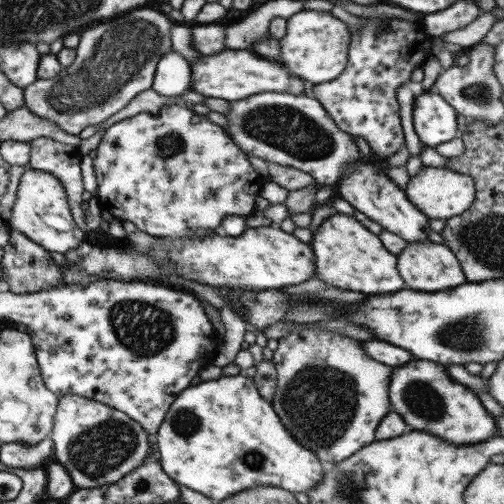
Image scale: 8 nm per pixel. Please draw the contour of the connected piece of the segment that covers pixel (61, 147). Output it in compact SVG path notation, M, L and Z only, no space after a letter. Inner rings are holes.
M40 137L30 143L32 168L52 174L62 184L68 194L68 205L77 226L87 233L89 228L84 221L82 193L85 191L81 176L81 159L83 155L78 147L60 143L53 138Z

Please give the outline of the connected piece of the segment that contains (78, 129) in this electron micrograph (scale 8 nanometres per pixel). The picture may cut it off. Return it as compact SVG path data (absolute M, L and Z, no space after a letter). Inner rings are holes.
M139 7L121 14L122 18L115 16L116 20L98 24L94 28L82 30L80 42L77 46L77 55L71 66L65 67L54 78L48 80L38 79L24 89L24 105L40 117L46 117L56 123L60 129L74 138L88 128L99 122L104 122L112 114L122 110L138 93L151 88L154 82L156 67L164 54L172 51L172 28L174 22L168 20L160 10Z

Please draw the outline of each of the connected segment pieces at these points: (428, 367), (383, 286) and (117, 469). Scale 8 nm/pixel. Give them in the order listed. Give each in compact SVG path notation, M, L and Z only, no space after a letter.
M415 359L396 366L390 376L389 401L391 410L400 414L410 428L426 430L428 434L442 438L454 446L480 444L499 434L497 423L484 410L480 400L466 386L454 380L446 366L440 363Z
M340 213L323 221L315 230L311 244L316 262L315 277L318 280L336 288L354 290L368 296L392 294L406 286L396 270L396 256L384 248L376 234L366 230L353 217Z
M73 394L58 397L50 437L54 442L54 458L70 474L76 489L96 488L120 480L144 464L156 440L155 435L144 431L124 412Z

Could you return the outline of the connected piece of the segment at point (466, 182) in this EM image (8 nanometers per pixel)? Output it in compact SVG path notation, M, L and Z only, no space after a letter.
M421 167L421 170L409 178L404 189L405 194L416 208L420 208L429 220L448 220L459 216L472 207L476 188L472 177L459 174L450 168Z

